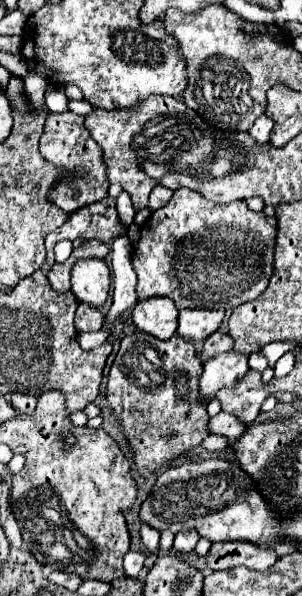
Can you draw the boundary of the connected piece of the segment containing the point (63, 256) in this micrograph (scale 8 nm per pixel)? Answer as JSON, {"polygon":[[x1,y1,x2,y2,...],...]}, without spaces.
{"polygon":[[59,241,54,248,56,262,65,262,65,260,67,260,71,255,72,250,73,246,71,241]]}

